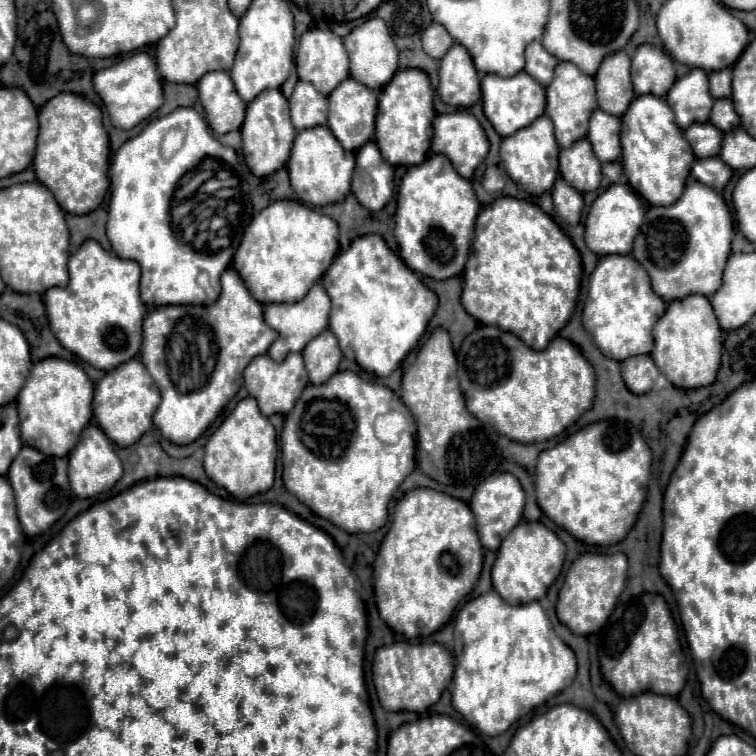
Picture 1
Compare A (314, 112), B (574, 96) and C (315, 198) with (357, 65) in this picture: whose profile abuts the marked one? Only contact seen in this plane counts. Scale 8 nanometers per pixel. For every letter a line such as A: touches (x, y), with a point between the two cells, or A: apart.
A: apart
B: apart
C: apart

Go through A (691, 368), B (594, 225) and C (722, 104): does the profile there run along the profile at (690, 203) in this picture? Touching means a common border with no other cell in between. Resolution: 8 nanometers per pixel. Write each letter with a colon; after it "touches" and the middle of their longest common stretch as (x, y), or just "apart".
A: touches (687, 295)
B: touches (643, 219)
C: apart

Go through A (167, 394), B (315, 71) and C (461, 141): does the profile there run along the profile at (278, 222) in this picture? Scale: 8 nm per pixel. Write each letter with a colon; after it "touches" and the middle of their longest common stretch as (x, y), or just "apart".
A: touches (246, 286)
B: apart
C: apart

